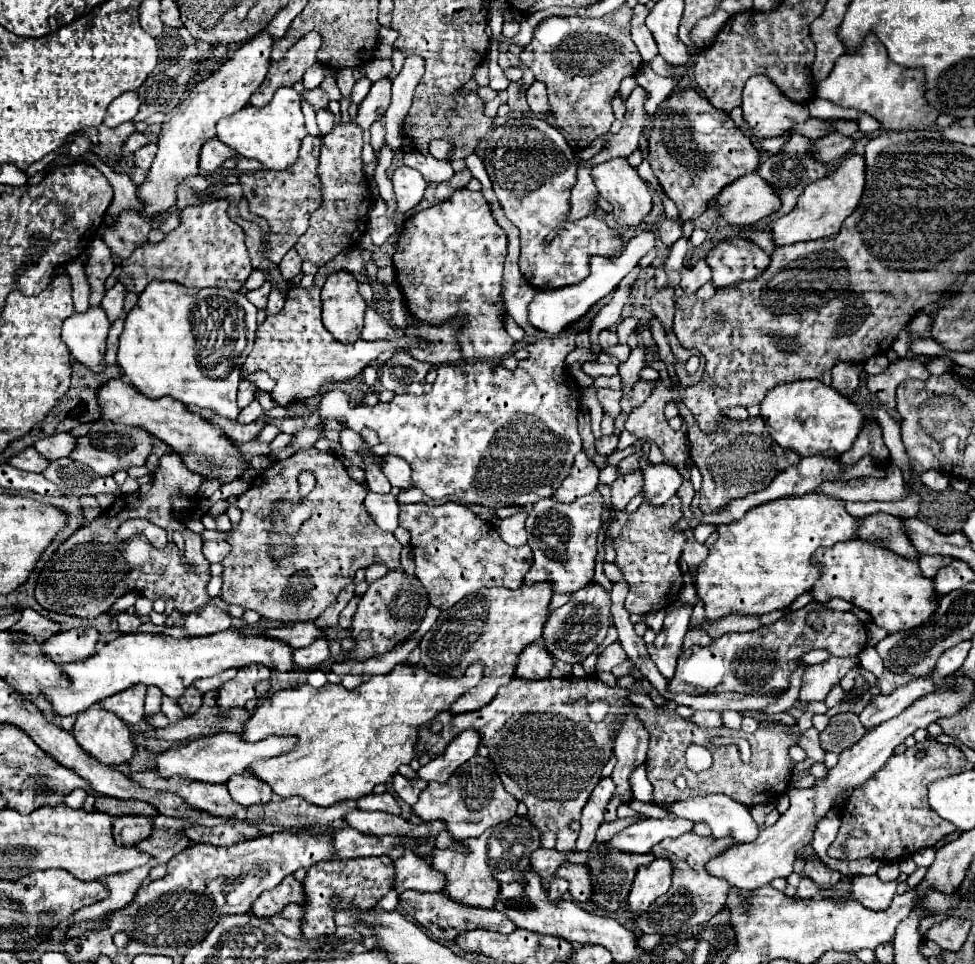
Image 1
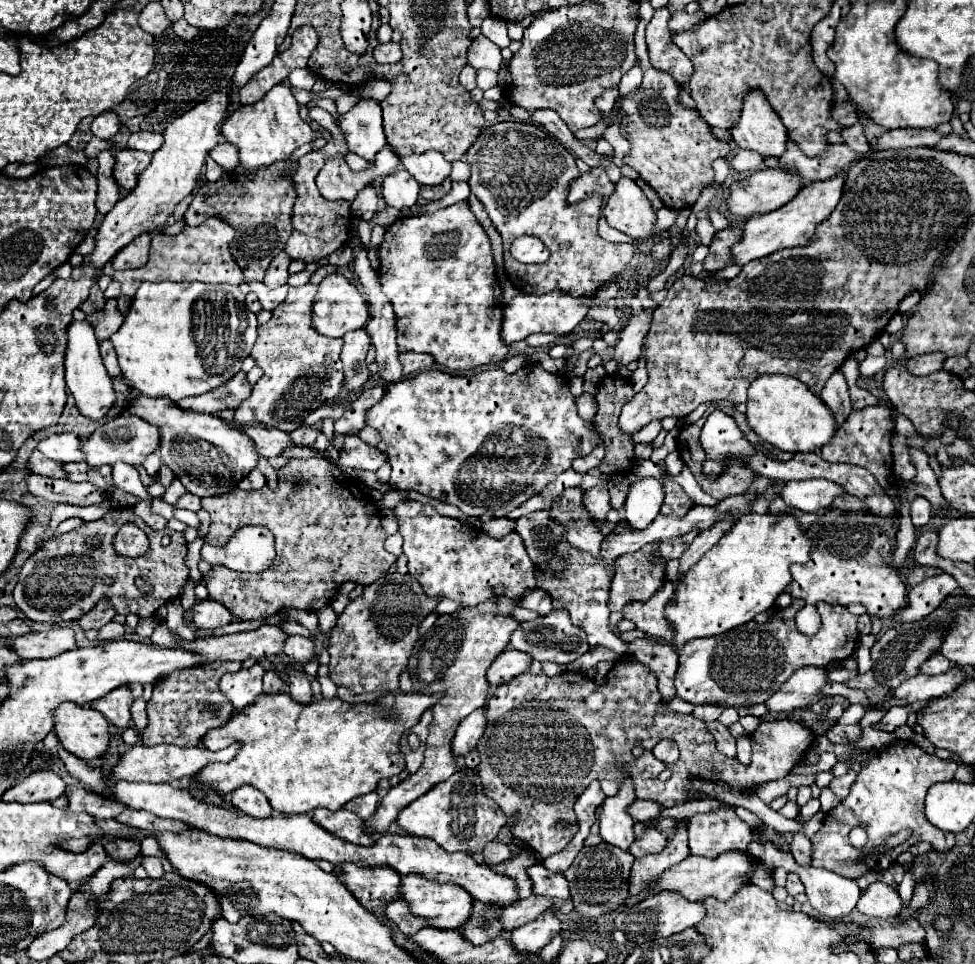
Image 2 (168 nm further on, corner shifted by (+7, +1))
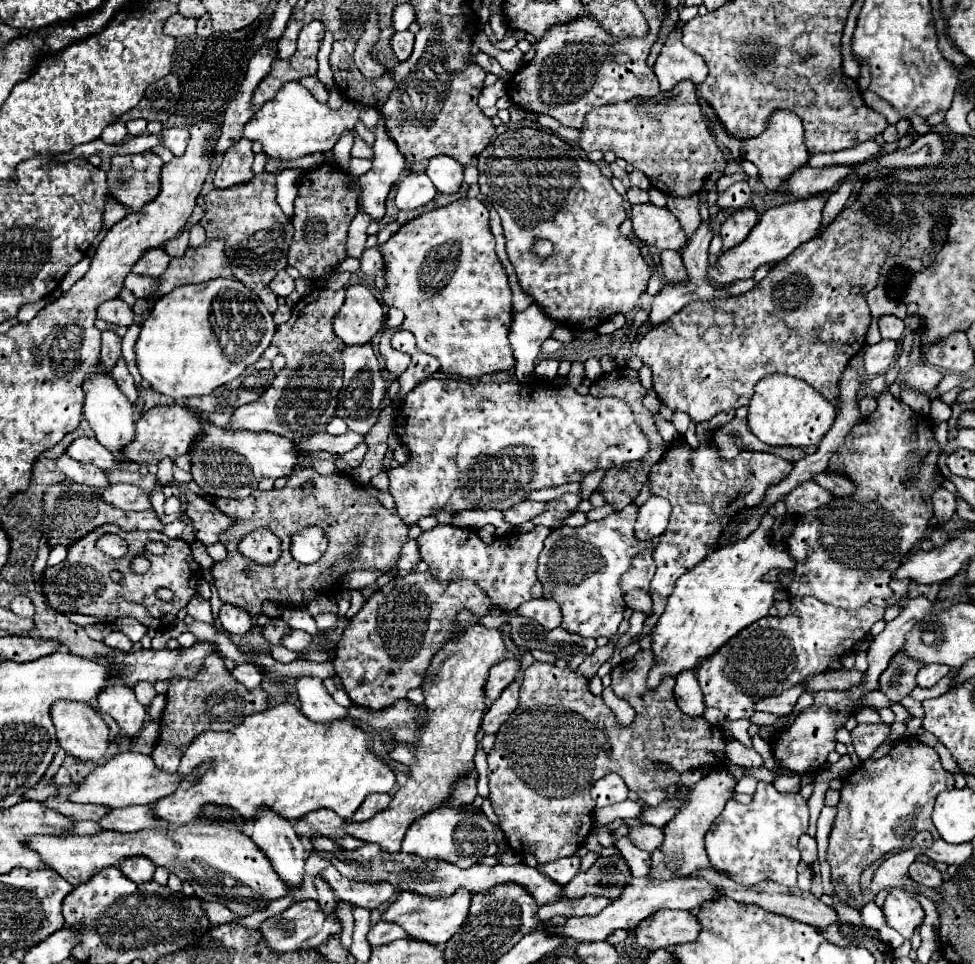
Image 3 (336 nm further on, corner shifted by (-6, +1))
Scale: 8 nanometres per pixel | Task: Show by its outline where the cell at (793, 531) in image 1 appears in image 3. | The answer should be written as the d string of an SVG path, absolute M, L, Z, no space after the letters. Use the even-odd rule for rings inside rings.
M766 513L760 527L748 539L718 547L700 565L676 581L666 611L652 631L652 653L656 663L648 673L648 689L656 689L664 677L694 671L700 661L712 657L730 637L768 615L768 609L774 603L774 585L764 583L762 577L770 569L794 569L794 559L788 549L770 543L772 525L774 519Z

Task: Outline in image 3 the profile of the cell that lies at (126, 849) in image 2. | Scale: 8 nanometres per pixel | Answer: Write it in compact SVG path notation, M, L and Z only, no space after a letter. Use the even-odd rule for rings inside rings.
M130 857L128 861L120 863L120 871L130 881L144 883L144 881L152 881L156 865L152 865L152 861L146 861L146 857Z

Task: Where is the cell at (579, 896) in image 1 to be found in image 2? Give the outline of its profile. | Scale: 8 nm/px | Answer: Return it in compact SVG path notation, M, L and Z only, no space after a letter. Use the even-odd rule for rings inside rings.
M531 865L527 869L527 875L533 881L533 893L543 895L543 897L559 897L567 899L569 897L569 885L563 873L551 873L543 865Z

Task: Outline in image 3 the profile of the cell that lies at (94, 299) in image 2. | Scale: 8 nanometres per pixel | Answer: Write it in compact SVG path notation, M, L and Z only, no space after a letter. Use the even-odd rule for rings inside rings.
M112 299L98 307L98 319L104 319L114 325L130 327L134 323L134 313L122 299Z

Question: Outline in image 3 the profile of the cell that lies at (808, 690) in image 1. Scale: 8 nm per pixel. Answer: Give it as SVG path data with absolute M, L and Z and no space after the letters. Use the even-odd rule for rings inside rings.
M796 685L796 689L788 689L776 697L766 697L764 701L758 701L756 703L756 711L762 711L762 713L772 713L776 717L782 717L782 715L790 715L792 707L796 705L798 697L804 693L804 687L802 685Z

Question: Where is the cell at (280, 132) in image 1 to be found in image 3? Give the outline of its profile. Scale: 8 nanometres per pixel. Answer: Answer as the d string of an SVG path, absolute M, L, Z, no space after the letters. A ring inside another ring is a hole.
M298 81L284 83L276 97L268 101L244 127L244 137L250 141L260 141L264 153L274 161L294 161L310 153L330 151L344 131L356 127L360 105L346 101L340 109L330 109L326 103L314 99L314 95L302 87Z

